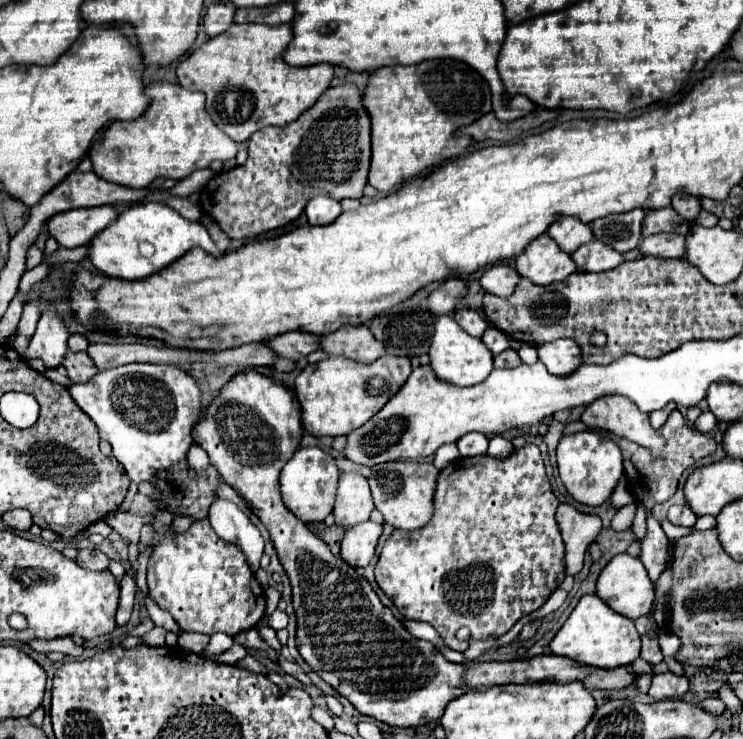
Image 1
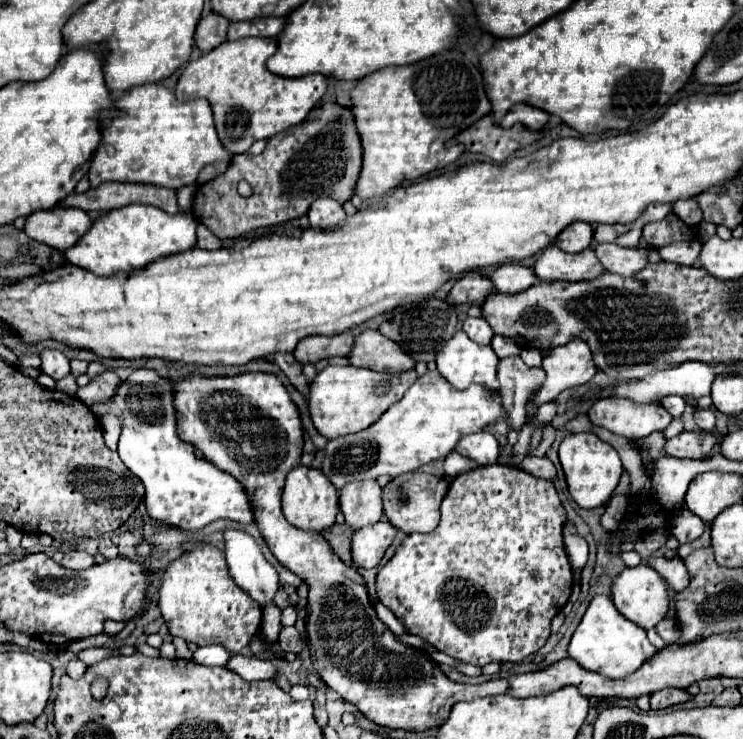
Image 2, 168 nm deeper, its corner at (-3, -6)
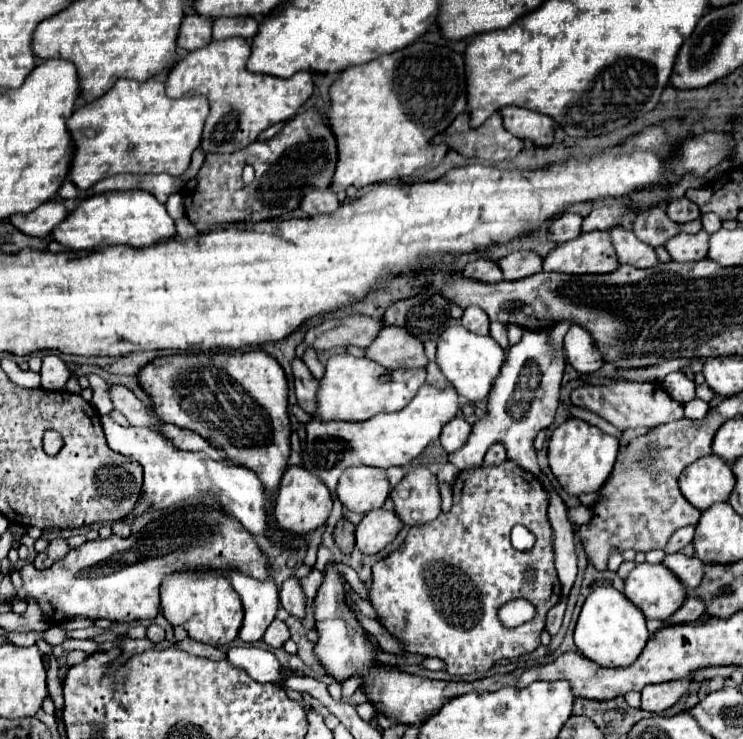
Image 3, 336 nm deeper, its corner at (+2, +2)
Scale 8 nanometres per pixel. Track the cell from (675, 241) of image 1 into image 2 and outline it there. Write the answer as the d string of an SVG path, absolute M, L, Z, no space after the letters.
M691 240L691 242L675 242L669 246L663 246L659 250L661 258L667 262L675 262L675 264L685 264L685 266L693 266L701 254L701 242L699 240Z

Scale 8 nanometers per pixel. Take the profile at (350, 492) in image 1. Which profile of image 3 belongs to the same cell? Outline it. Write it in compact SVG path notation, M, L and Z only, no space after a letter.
M346 468L338 482L338 500L352 512L370 512L382 508L390 494L390 484L380 468Z

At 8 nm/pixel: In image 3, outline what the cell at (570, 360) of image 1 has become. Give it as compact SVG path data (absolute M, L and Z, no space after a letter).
M574 324L564 336L564 356L578 374L594 374L604 362L592 336Z

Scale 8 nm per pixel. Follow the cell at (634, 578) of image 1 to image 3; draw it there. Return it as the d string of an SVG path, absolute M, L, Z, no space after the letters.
M636 564L624 580L624 596L642 610L646 618L666 620L686 598L684 584L662 564Z

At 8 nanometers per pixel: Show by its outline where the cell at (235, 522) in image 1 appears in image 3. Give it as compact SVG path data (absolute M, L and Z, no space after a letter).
M228 570L228 578L234 590L240 594L244 604L244 624L240 628L240 638L244 642L256 642L266 632L268 624L276 616L278 608L278 588L272 578L254 580L242 570Z

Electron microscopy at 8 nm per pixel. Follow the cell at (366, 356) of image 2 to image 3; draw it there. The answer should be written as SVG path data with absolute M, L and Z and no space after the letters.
M382 326L366 348L366 358L386 368L420 368L428 364L422 342L398 326Z

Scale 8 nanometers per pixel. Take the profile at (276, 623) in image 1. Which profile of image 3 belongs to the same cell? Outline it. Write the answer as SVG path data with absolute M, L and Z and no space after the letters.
M288 578L284 584L282 584L282 590L280 590L280 602L282 606L288 610L288 614L296 616L296 618L304 618L304 604L306 604L306 596L302 592L302 588L298 586L298 578Z

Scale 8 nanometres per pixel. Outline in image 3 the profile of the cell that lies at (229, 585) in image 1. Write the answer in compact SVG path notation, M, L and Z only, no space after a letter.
M212 568L180 570L176 574L168 574L160 588L160 606L164 618L172 626L182 626L196 642L210 644L216 648L232 644L232 640L238 636L244 618L242 600L232 588L230 580L220 570Z

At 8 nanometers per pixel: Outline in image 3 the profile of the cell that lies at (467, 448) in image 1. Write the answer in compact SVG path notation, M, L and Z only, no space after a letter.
M458 416L458 418L450 420L450 424L444 426L444 430L440 434L440 442L446 452L454 452L456 448L460 450L468 442L470 434L472 434L472 424Z

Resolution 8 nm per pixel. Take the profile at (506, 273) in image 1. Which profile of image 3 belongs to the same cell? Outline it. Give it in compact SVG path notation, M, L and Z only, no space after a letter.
M512 252L504 256L498 262L504 280L520 280L526 276L532 276L536 272L542 272L542 258L534 252Z

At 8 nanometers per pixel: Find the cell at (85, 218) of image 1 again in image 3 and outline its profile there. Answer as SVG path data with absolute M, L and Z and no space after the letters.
M50 200L42 206L38 206L36 210L28 212L28 214L14 214L10 216L10 222L24 234L28 236L38 236L38 238L46 238L52 234L52 230L66 220L68 210L62 202Z

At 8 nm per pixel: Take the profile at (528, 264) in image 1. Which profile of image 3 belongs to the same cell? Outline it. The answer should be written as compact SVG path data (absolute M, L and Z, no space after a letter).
M588 232L556 246L544 258L544 272L566 274L604 274L614 272L618 260L608 232Z

